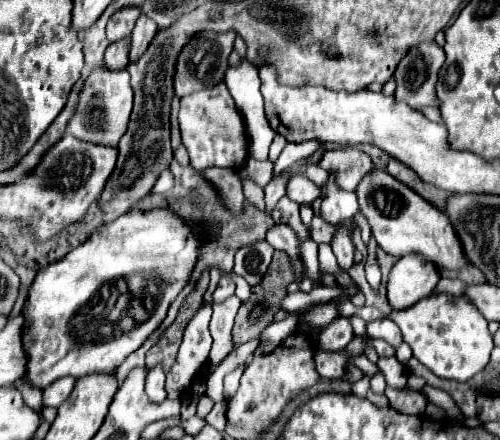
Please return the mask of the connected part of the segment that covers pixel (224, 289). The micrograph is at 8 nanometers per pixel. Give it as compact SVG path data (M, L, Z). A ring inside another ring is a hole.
M223 278L223 280L219 282L219 286L215 288L215 292L213 292L213 302L223 302L223 300L229 298L233 292L235 292L235 284L233 284L233 280Z

